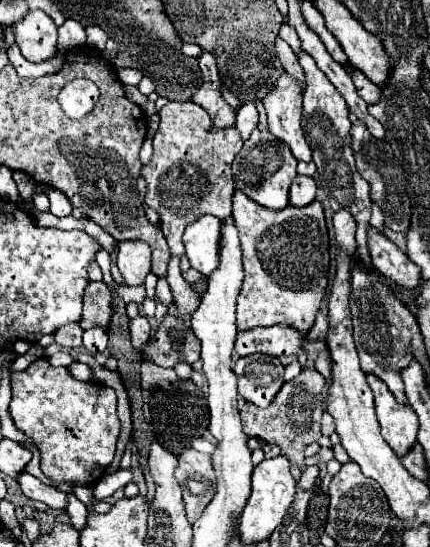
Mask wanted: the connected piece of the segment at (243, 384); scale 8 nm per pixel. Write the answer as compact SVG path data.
M268 354L240 356L234 364L234 372L238 374L238 392L244 400L260 408L270 406L284 384L284 364Z

